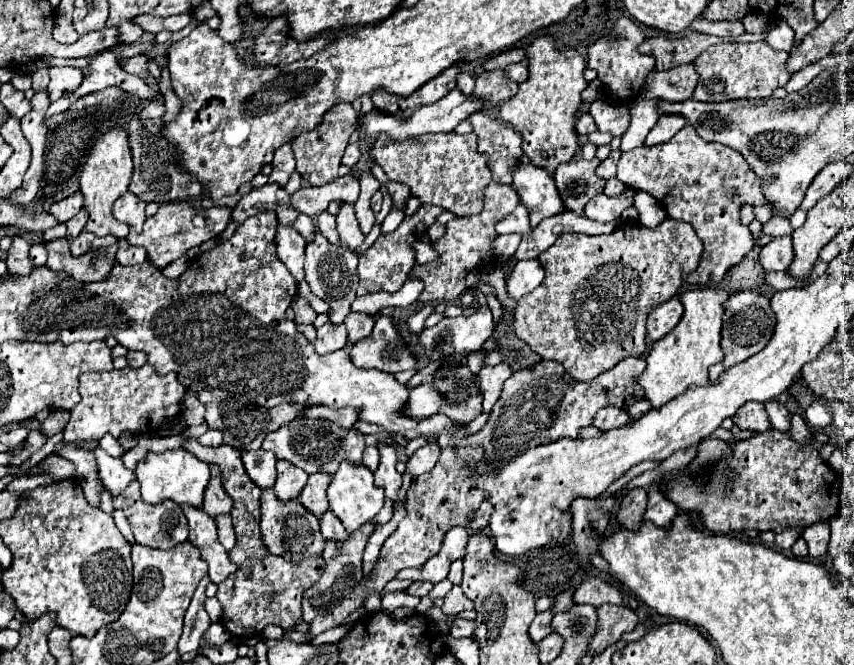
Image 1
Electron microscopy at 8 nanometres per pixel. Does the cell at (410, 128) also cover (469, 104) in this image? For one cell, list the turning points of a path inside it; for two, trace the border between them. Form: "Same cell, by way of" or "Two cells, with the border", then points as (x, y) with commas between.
Same cell, by way of (440, 124)

